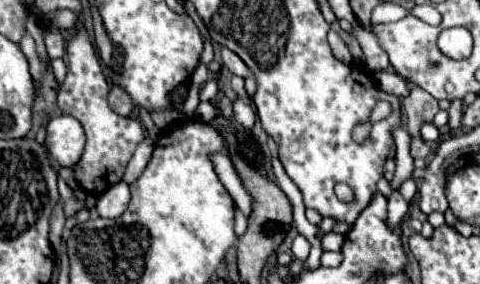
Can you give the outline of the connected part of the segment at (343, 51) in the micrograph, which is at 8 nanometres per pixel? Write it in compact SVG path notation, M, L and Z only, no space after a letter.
M330 31L330 33L328 33L328 43L330 43L332 53L334 53L336 59L340 59L340 61L344 61L344 63L352 63L352 55L350 55L346 43L338 37L336 31Z

